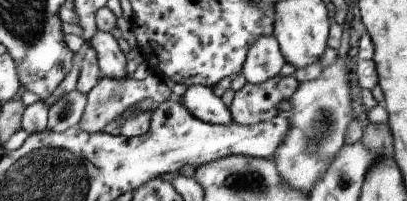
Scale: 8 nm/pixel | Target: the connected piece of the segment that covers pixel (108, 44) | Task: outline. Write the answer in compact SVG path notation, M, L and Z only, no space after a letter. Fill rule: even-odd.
M97 29L88 43L94 48L100 77L123 78L128 76L124 71L124 64L126 63L124 54L118 49L118 44L110 32Z

